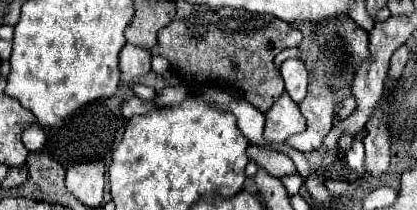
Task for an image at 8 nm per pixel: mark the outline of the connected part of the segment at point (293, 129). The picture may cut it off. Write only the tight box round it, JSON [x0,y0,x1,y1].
[264,93,306,145]

